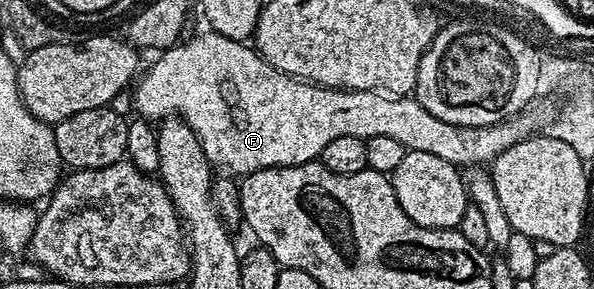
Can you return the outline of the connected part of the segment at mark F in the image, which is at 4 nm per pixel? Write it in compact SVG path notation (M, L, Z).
M211 30L204 31L203 36L194 36L183 39L172 48L167 48L161 53L162 56L146 73L141 73L140 79L137 81L134 92L134 104L138 107L137 115L151 122L161 122L167 116L179 115L186 124L192 126L194 133L200 138L200 142L204 146L204 154L210 159L211 165L215 169L227 168L235 177L251 176L253 172L259 172L265 168L295 168L301 164L309 164L317 161L321 157L324 146L328 146L328 142L333 142L335 138L341 138L342 135L352 131L350 119L353 118L354 112L350 109L350 100L352 93L347 88L321 88L318 84L311 84L305 80L298 79L297 76L289 76L280 70L276 70L263 56L259 56L253 47L248 47L245 43L234 41L232 38L222 37L220 33Z

